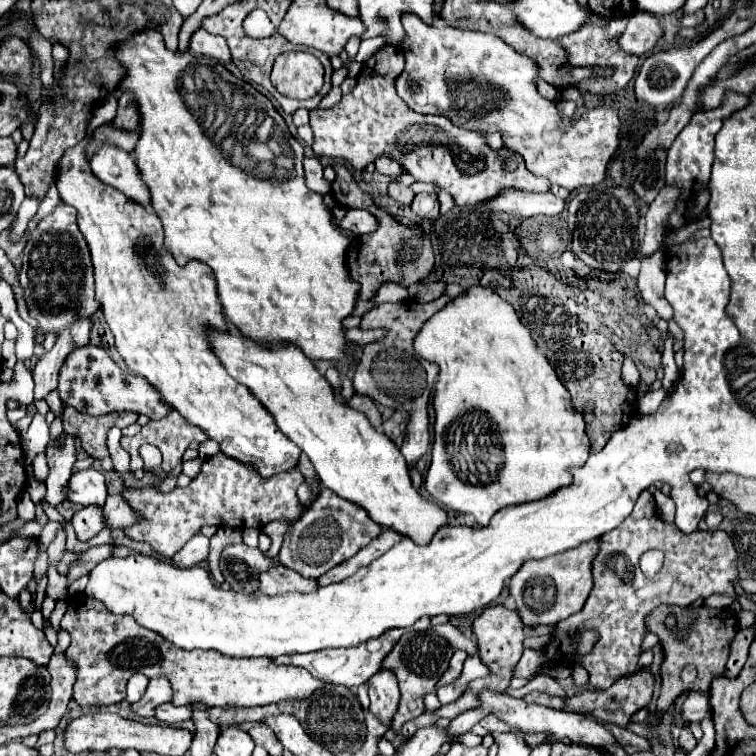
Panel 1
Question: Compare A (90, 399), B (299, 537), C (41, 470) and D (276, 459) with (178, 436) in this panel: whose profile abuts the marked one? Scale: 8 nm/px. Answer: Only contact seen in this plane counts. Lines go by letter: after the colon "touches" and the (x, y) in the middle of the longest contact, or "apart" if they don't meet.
A: touches (162, 417)
B: apart
C: apart
D: touches (189, 422)

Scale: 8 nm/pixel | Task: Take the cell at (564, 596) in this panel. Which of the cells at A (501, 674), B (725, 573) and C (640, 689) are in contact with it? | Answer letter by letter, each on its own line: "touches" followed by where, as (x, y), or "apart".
A: touches (520, 617)
B: touches (590, 589)
C: apart

